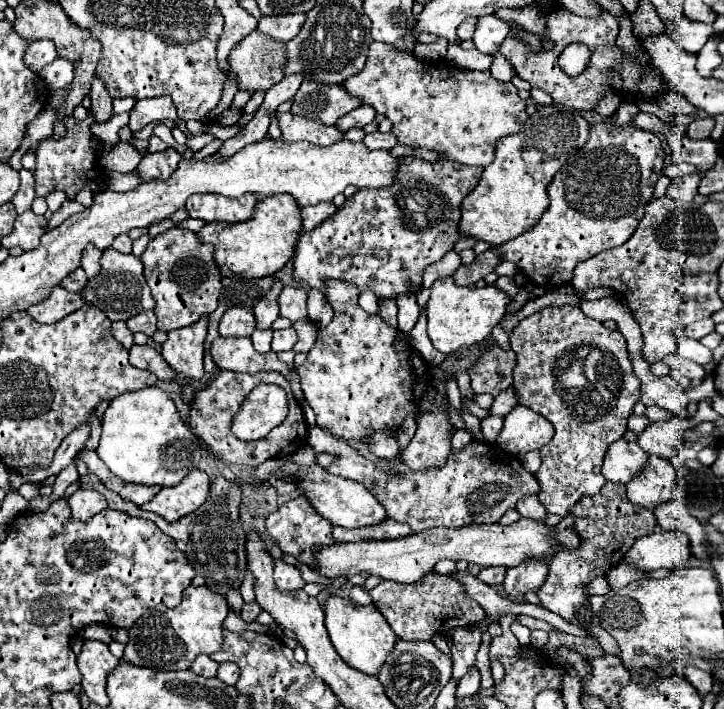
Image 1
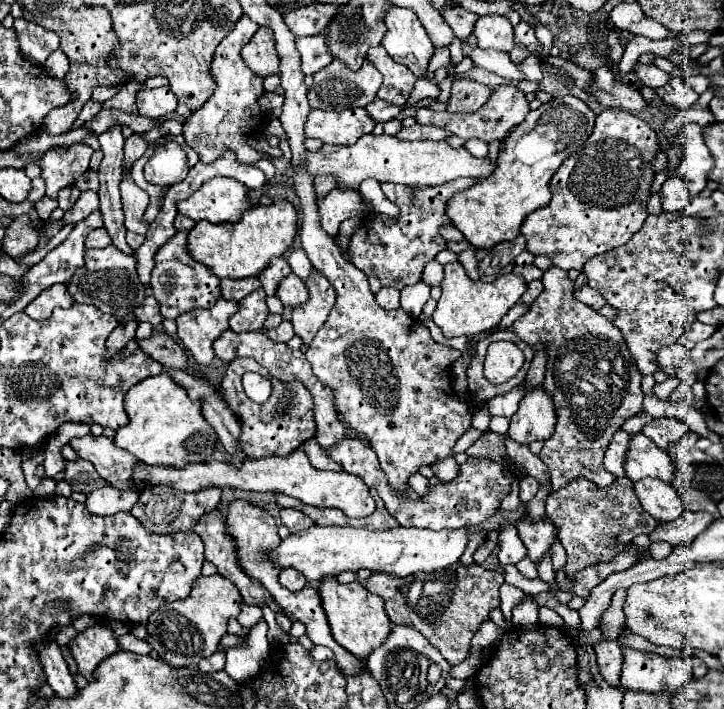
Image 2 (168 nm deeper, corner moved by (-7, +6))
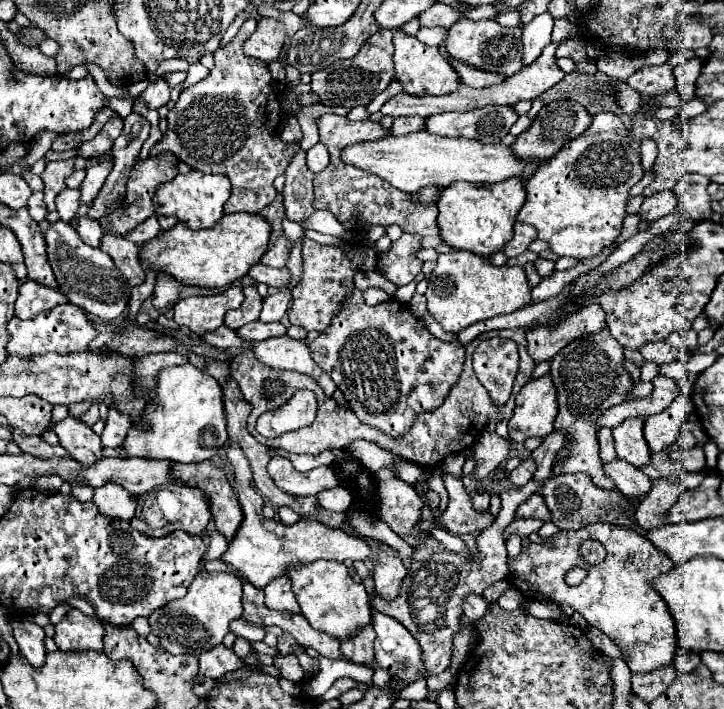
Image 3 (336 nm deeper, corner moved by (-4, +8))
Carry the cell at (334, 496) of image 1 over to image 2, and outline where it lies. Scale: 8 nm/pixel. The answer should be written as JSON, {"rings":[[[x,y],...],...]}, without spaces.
{"rings":[[[297,449],[285,457],[273,455],[265,459],[247,459],[241,469],[235,465],[223,463],[223,461],[209,461],[209,463],[195,463],[187,465],[183,469],[165,469],[165,467],[147,467],[147,465],[135,465],[135,477],[139,481],[147,481],[147,487],[153,485],[169,485],[177,491],[201,491],[207,487],[231,487],[231,489],[247,489],[247,491],[279,491],[289,497],[295,497],[307,505],[315,507],[337,507],[347,517],[361,519],[375,511],[375,501],[369,495],[369,487],[355,475],[345,471],[317,471],[311,467],[307,455]]]}

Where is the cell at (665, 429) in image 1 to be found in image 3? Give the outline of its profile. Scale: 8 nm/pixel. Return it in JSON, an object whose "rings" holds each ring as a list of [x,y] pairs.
{"rings":[[[688,381],[688,391],[680,391],[668,409],[664,409],[662,413],[652,415],[644,421],[644,437],[652,451],[666,451],[678,439],[680,425],[684,423],[686,415],[692,409],[692,385]]]}

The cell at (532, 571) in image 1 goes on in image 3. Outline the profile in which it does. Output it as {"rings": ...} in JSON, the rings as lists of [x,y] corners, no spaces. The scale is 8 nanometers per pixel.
{"rings":[[[534,493],[532,497],[528,497],[522,505],[518,505],[516,509],[516,517],[528,517],[528,519],[540,519],[540,521],[550,521],[552,513],[548,511],[544,499]]]}

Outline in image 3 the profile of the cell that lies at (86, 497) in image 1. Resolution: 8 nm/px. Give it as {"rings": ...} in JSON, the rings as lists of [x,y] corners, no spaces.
{"rings":[[[106,483],[102,487],[94,489],[92,501],[96,503],[98,511],[108,517],[118,517],[130,521],[136,509],[136,497],[130,495],[124,487],[118,483]]]}

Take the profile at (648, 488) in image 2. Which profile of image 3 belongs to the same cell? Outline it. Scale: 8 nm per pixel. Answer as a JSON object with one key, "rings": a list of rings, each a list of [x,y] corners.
{"rings":[[[616,459],[612,463],[604,463],[604,471],[616,483],[616,489],[620,493],[624,493],[626,497],[644,497],[652,489],[650,477],[646,477],[638,467],[624,463],[622,459]]]}

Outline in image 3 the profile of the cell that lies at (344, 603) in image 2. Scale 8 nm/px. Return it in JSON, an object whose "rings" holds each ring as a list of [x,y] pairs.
{"rings":[[[316,561],[290,569],[288,577],[292,579],[292,591],[298,599],[302,615],[316,631],[344,641],[356,637],[364,627],[372,625],[370,595],[366,593],[362,583],[352,581],[344,563]]]}

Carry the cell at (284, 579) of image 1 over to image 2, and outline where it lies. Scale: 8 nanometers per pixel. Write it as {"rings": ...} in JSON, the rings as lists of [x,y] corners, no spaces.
{"rings":[[[281,569],[279,583],[289,591],[301,591],[307,585],[307,579],[301,573],[297,573],[295,569]]]}

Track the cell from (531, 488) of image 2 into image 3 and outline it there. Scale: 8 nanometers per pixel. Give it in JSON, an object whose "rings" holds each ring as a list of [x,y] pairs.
{"rings":[[[528,457],[526,461],[520,463],[520,467],[516,467],[512,473],[510,473],[510,481],[516,485],[516,487],[524,487],[532,477],[534,477],[534,471],[536,471],[536,461],[532,457]]]}

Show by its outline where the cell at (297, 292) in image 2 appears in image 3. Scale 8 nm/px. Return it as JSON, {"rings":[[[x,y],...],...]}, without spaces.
{"rings":[[[258,263],[250,269],[250,277],[254,277],[260,283],[266,283],[272,289],[284,289],[290,285],[290,271],[286,267],[272,269],[272,267],[264,267],[262,263]]]}

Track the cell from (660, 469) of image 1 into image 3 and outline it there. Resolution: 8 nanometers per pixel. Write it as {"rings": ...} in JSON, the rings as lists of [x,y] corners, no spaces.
{"rings":[[[626,419],[622,425],[612,429],[618,459],[644,467],[650,463],[650,447],[642,435],[642,419]]]}

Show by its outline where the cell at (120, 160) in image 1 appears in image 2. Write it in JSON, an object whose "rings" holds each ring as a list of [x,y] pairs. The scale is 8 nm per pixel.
{"rings":[[[127,177],[121,181],[121,199],[123,199],[127,231],[145,235],[149,229],[149,223],[145,221],[143,213],[149,205],[149,195],[143,189],[139,189],[131,177]]]}

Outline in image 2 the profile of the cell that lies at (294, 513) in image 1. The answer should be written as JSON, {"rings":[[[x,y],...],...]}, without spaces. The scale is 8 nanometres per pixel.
{"rings":[[[281,509],[281,521],[291,533],[297,533],[297,531],[303,531],[303,529],[315,525],[305,513],[301,513],[297,509]]]}

